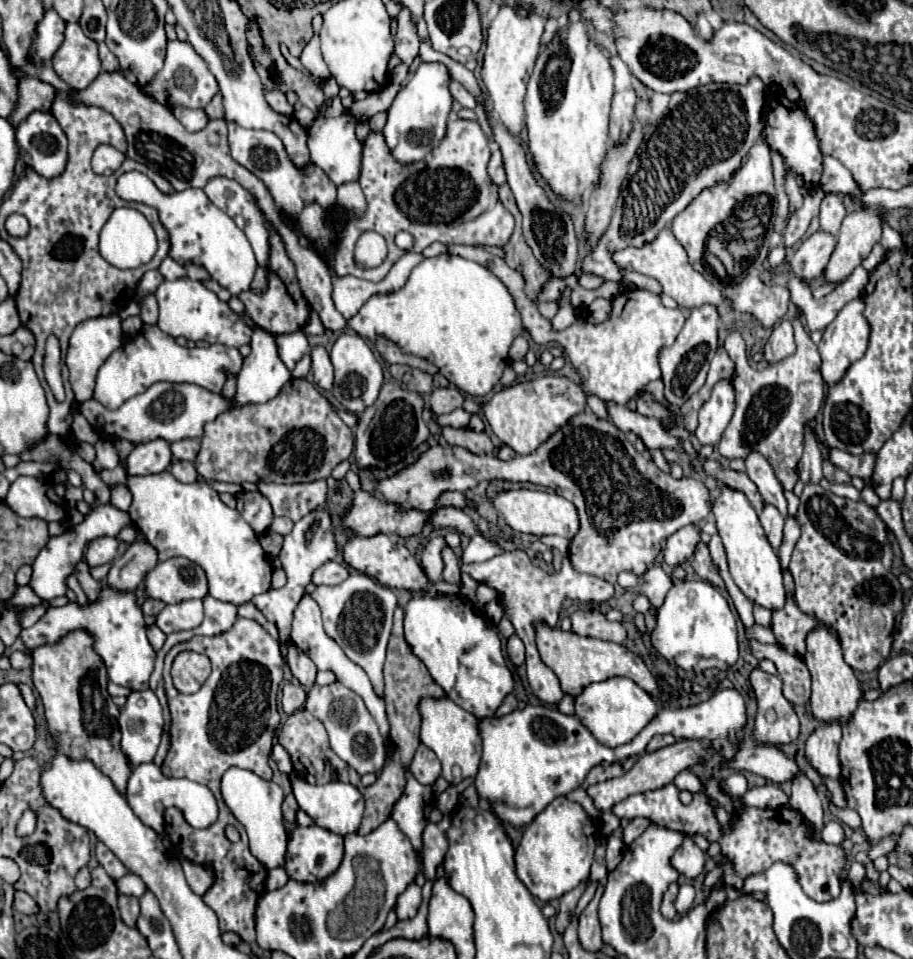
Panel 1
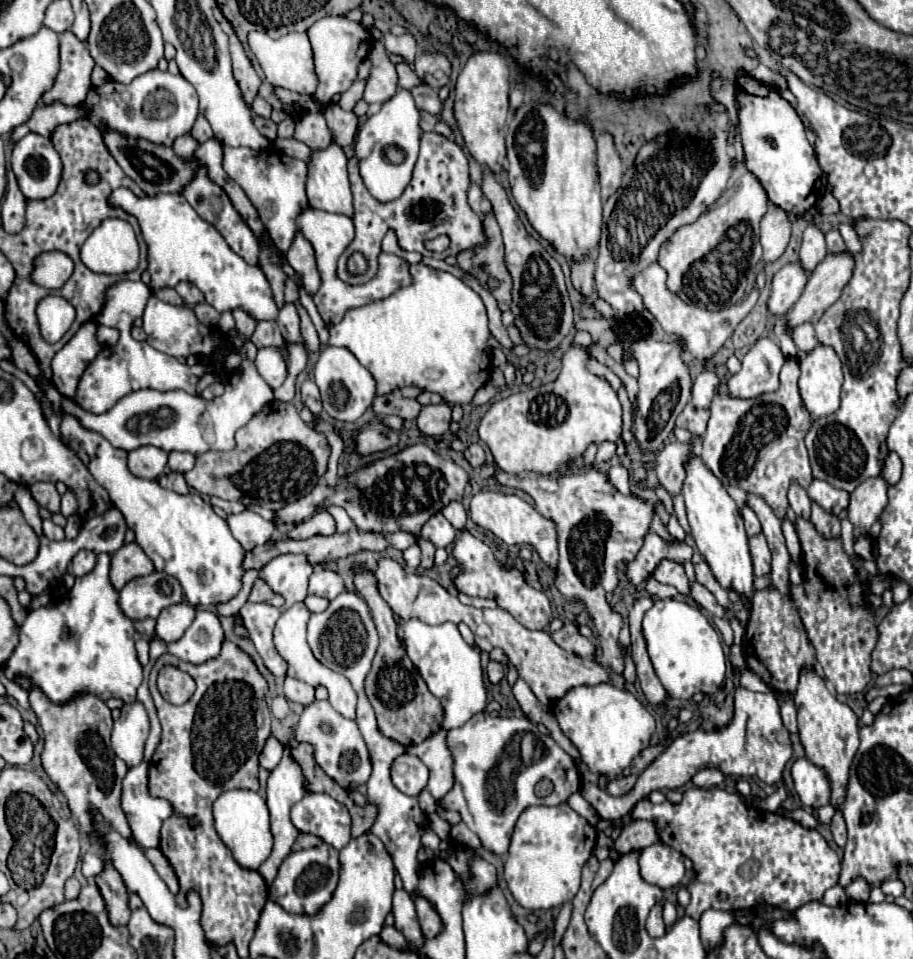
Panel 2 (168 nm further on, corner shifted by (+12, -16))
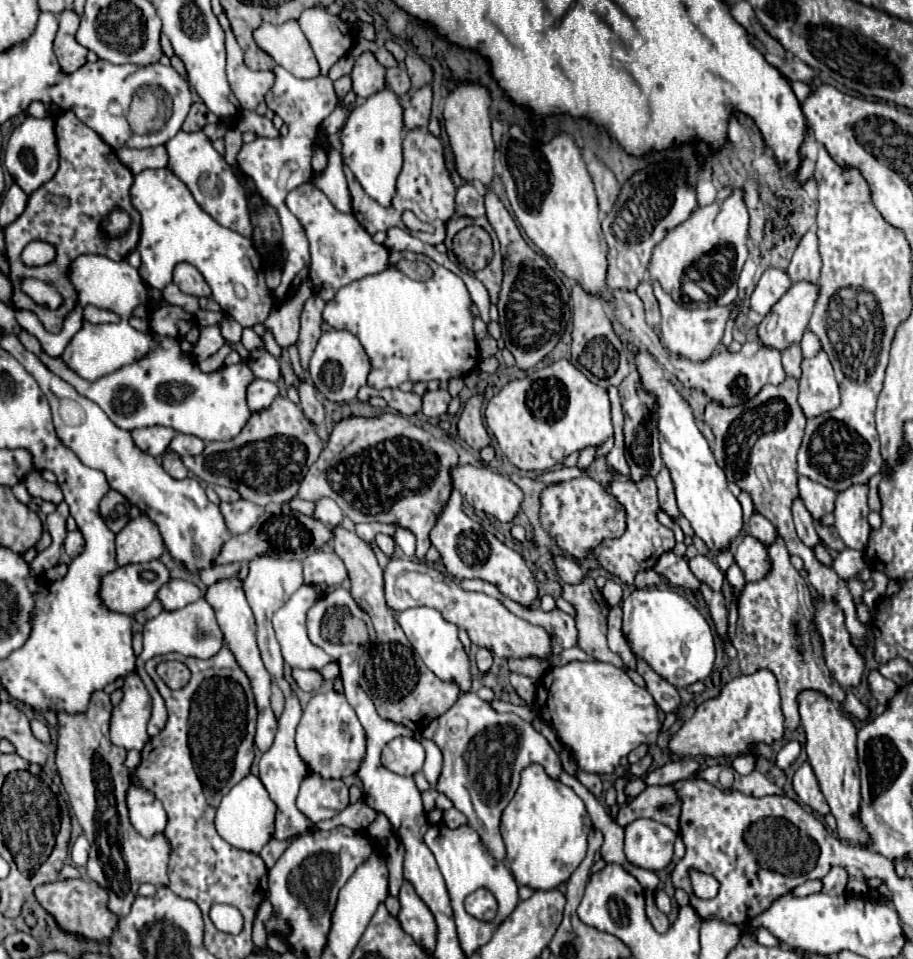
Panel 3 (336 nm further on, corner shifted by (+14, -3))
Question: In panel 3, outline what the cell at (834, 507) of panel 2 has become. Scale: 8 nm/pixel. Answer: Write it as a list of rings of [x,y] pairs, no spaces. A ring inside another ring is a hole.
[[[800,477],[798,491],[800,491],[800,499],[804,501],[806,509],[812,513],[814,519],[820,519],[826,513],[834,511],[834,501],[836,501],[838,493],[832,491],[830,487],[812,483],[812,479],[808,479],[808,477]]]

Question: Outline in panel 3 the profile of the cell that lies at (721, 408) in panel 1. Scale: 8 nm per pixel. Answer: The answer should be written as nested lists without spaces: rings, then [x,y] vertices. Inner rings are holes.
[[[662,467],[660,473],[656,475],[656,483],[658,483],[658,499],[660,499],[660,507],[670,515],[670,517],[678,517],[678,505],[676,505],[676,495],[674,495],[674,487],[672,487],[672,479],[668,475],[668,469]]]

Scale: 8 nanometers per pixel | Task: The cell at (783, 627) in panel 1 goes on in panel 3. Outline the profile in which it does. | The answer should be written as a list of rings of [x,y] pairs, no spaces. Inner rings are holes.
[[[780,535],[770,543],[772,567],[768,575],[756,583],[746,583],[738,597],[738,629],[734,637],[734,647],[738,651],[738,661],[742,673],[750,675],[760,669],[768,669],[776,675],[782,711],[786,717],[786,727],[796,729],[800,725],[798,717],[798,693],[804,689],[816,689],[826,693],[832,701],[844,701],[846,693],[832,679],[822,657],[822,641],[814,629],[814,607],[812,593],[804,577],[790,563],[790,553]]]

